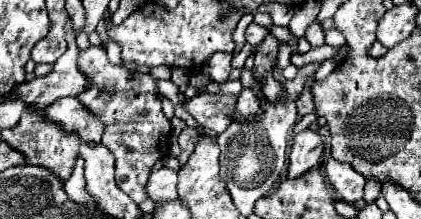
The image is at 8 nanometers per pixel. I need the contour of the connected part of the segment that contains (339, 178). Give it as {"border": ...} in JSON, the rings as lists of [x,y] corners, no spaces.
{"border":[[[335,159],[327,161],[327,177],[335,189],[335,193],[347,201],[347,203],[355,203],[359,199],[363,199],[363,187],[365,187],[365,179],[363,175],[355,173],[355,169],[349,163],[339,163]]]}

